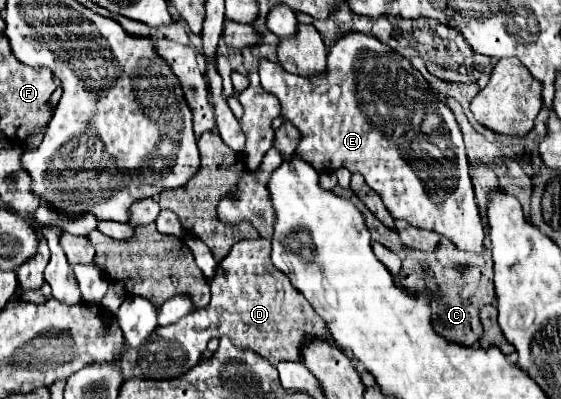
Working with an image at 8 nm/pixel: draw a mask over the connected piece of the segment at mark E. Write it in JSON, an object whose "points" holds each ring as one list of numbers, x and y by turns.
{"points":[[357,31,343,35,329,49,327,71,313,79,291,75,279,63,267,59,259,63,261,85,281,101,281,115,301,131,301,143,295,155,301,155,301,159,317,167,317,171,337,171,345,167,351,173,361,173,365,183,381,197,391,217,405,219,419,229,435,231,461,251,483,253,485,229,475,203,463,137,453,113,439,101,441,121,445,121,445,127,451,131,451,159,449,153,445,157,441,151,439,155,407,157,407,143,381,139,381,129,367,119,361,109,361,99,355,93,355,61,367,51,375,53,375,37]]}

